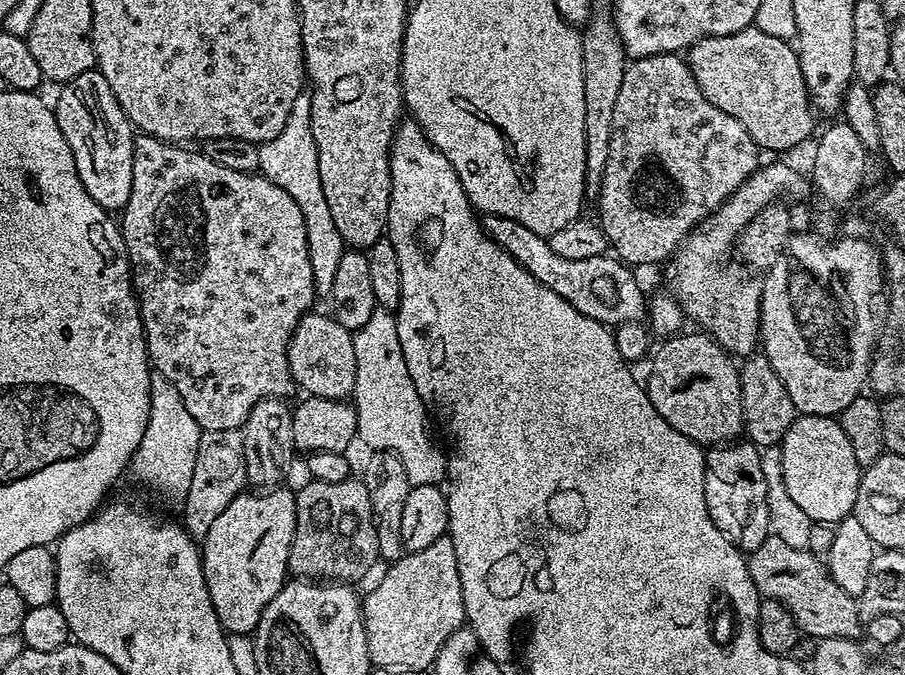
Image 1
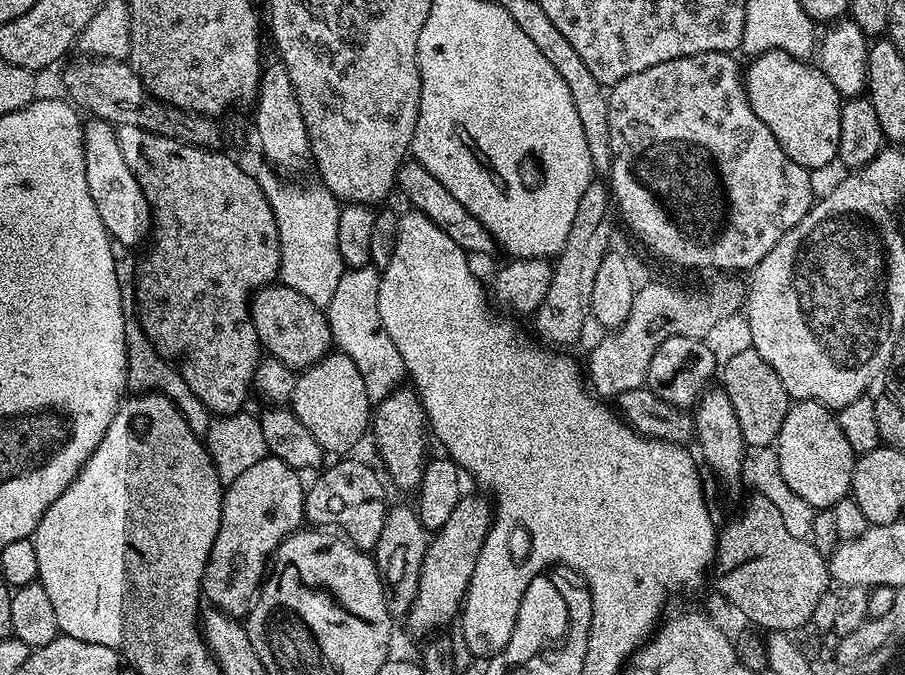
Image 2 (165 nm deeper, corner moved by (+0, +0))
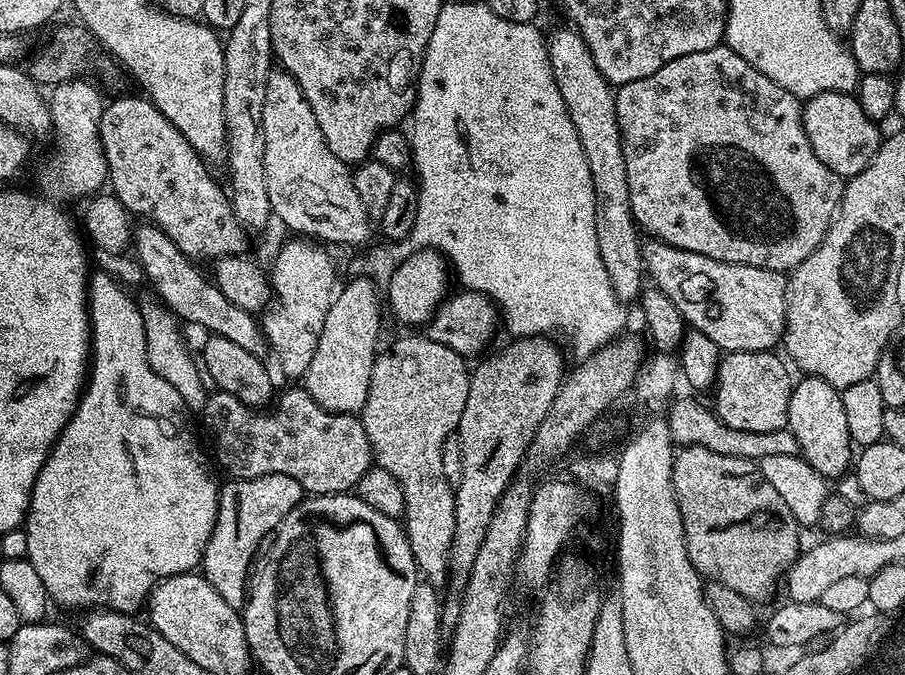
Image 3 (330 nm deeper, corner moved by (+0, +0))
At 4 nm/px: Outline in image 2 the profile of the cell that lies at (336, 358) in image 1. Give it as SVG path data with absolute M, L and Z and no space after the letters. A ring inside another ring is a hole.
M273 282L259 288L252 295L250 307L261 349L271 359L282 362L287 368L309 368L333 351L334 343L325 309L314 306L314 302L302 298L298 290L290 290L283 282Z

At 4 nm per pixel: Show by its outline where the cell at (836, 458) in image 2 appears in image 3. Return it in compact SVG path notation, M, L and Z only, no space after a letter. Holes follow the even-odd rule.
M804 376L795 381L790 394L787 428L798 442L804 461L820 476L839 478L849 471L854 460L854 445L850 430L846 430L846 414L842 411L840 392L830 386L830 382L817 376Z

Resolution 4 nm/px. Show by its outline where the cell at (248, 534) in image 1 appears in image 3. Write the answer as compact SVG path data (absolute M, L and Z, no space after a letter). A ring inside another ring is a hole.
M270 474L249 480L229 479L220 490L220 505L202 561L202 575L218 590L225 602L237 610L243 609L250 592L248 567L260 548L260 540L267 541L275 533L286 514L305 499L303 486L286 474Z

